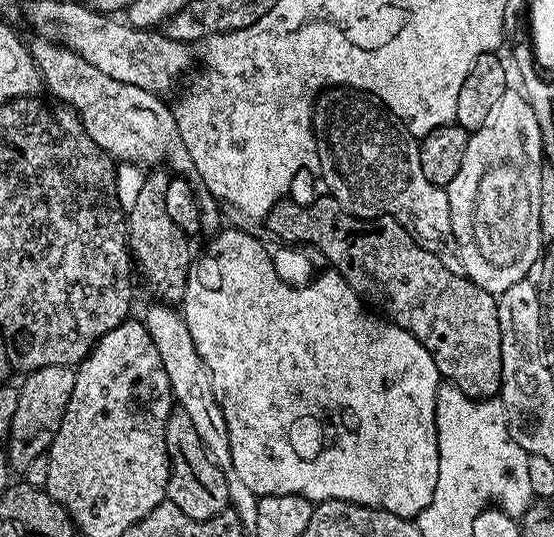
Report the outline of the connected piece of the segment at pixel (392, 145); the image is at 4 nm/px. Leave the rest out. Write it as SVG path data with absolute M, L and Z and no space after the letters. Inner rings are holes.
M354 87L328 88L315 98L315 114L311 126L315 128L315 145L319 149L321 181L324 186L327 184L326 192L330 196L340 201L355 217L390 219L402 225L420 242L426 243L431 252L442 259L445 267L455 269L459 265L446 188L425 179L425 171L421 171L419 141L407 132L403 123L387 110L382 101L377 101L370 93Z

